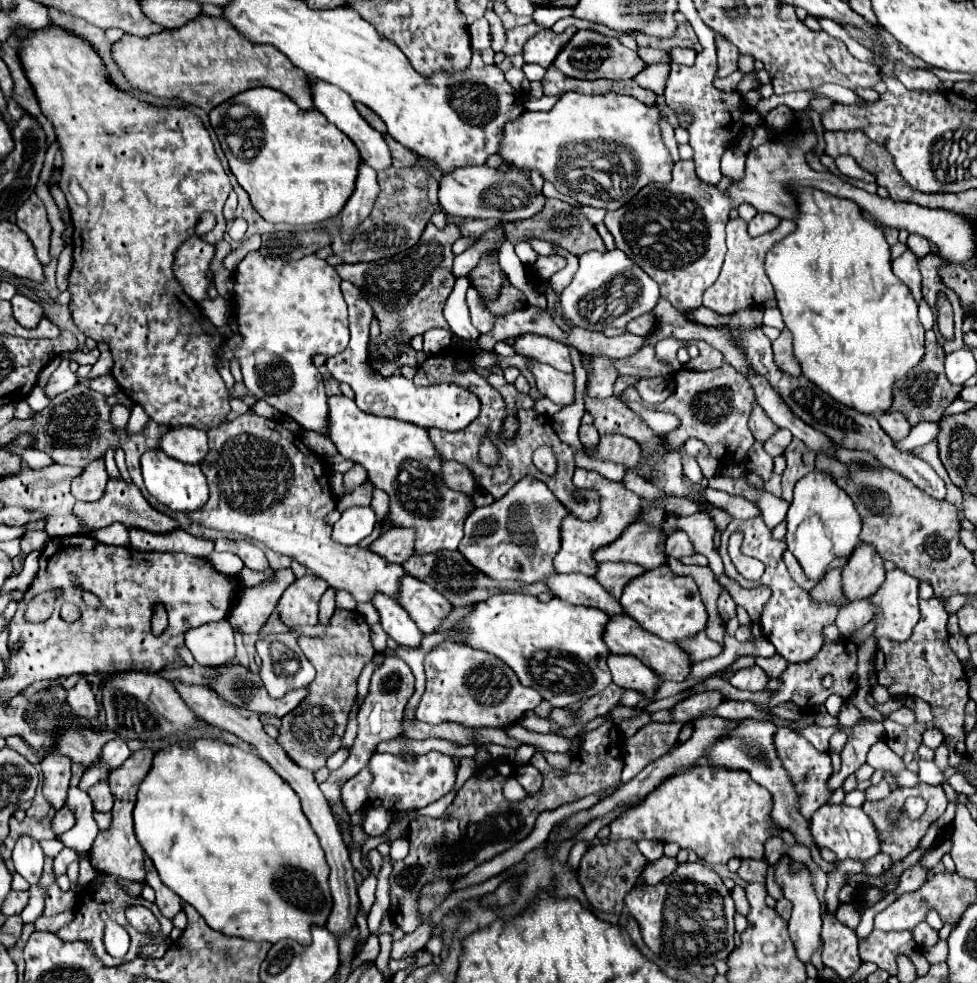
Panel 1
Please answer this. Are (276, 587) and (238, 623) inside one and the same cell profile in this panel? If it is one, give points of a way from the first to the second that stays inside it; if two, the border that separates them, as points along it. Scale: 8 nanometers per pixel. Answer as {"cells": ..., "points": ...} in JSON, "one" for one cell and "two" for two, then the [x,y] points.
{"cells":"one","points":[[256,603]]}

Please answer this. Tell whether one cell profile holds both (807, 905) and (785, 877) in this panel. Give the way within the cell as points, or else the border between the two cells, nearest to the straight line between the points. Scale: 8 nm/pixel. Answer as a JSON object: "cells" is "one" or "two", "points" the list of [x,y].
{"cells":"one","points":[[799,889]]}

